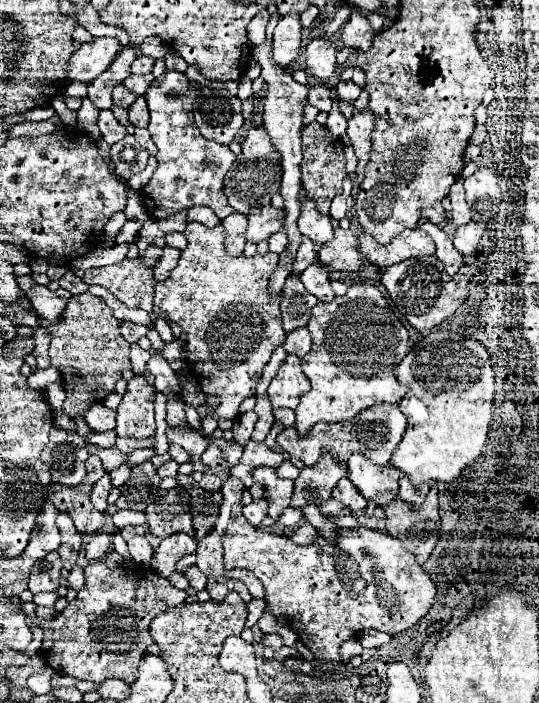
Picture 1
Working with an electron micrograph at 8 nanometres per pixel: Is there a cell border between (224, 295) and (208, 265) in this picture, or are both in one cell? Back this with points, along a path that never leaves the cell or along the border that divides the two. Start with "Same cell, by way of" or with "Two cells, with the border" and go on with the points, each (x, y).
Same cell, by way of (218, 278)

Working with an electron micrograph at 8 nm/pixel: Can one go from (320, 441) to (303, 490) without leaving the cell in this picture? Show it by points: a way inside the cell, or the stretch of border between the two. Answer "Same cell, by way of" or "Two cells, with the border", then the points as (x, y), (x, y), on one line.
Two cells, with the border (306, 466), (313, 466), (324, 454), (327, 453), (329, 455), (332, 455), (332, 458), (335, 459), (336, 462), (339, 462), (341, 465), (346, 464)

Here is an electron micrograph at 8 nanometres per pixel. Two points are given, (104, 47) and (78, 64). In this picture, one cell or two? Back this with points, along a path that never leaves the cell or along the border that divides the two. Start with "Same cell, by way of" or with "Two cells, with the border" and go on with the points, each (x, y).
Same cell, by way of (89, 59)

